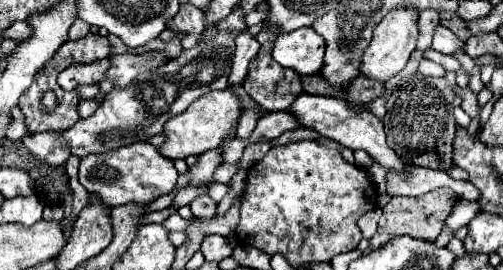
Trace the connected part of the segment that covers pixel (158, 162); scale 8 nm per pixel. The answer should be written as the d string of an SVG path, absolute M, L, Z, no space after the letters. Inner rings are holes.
M131 143L101 155L87 155L79 163L81 185L89 193L99 195L101 201L105 201L109 207L117 207L129 201L151 203L157 197L171 193L177 177L179 173L173 167L173 161L163 157L151 143Z

